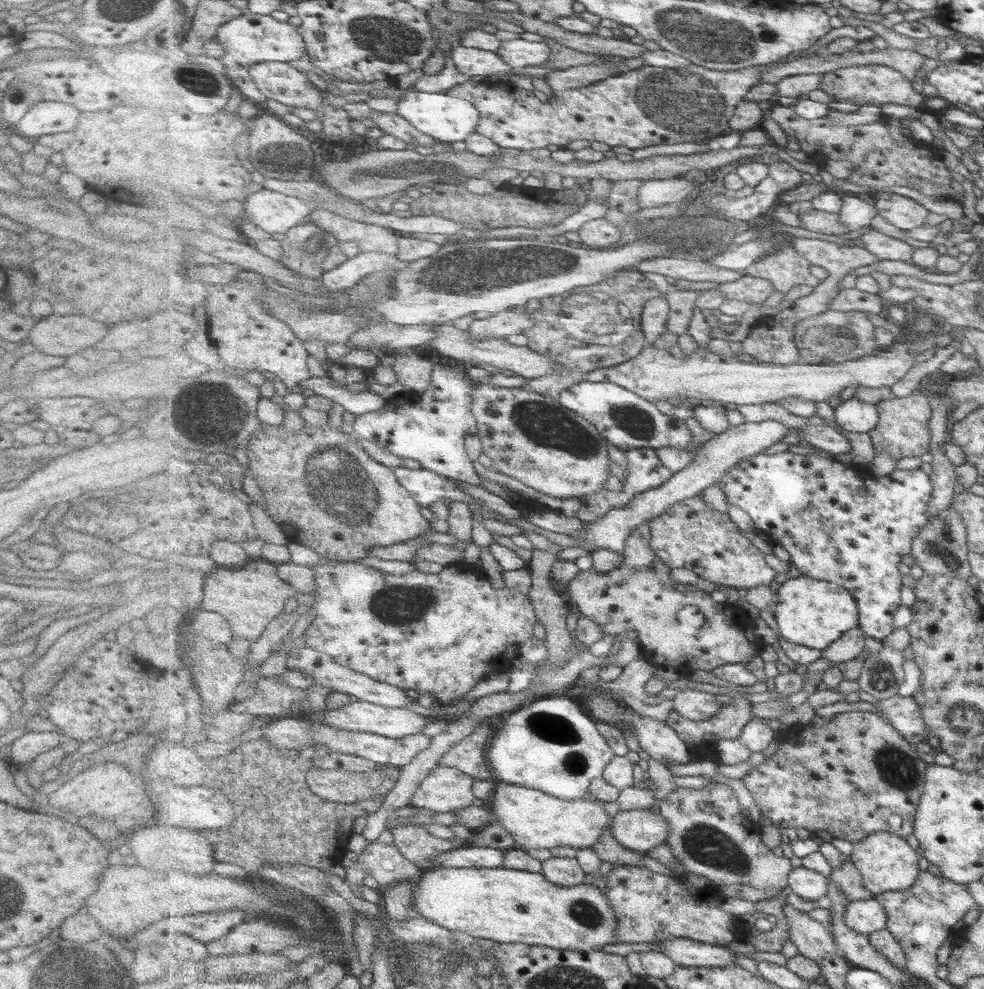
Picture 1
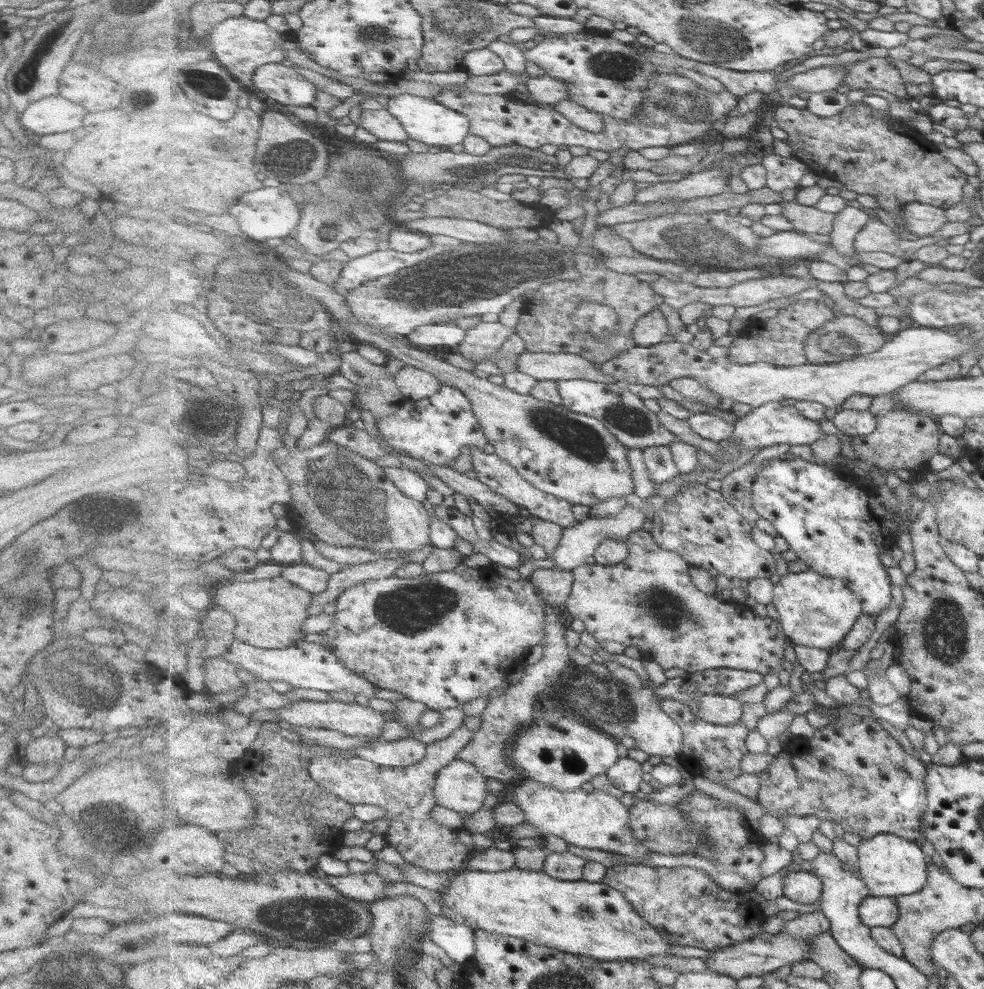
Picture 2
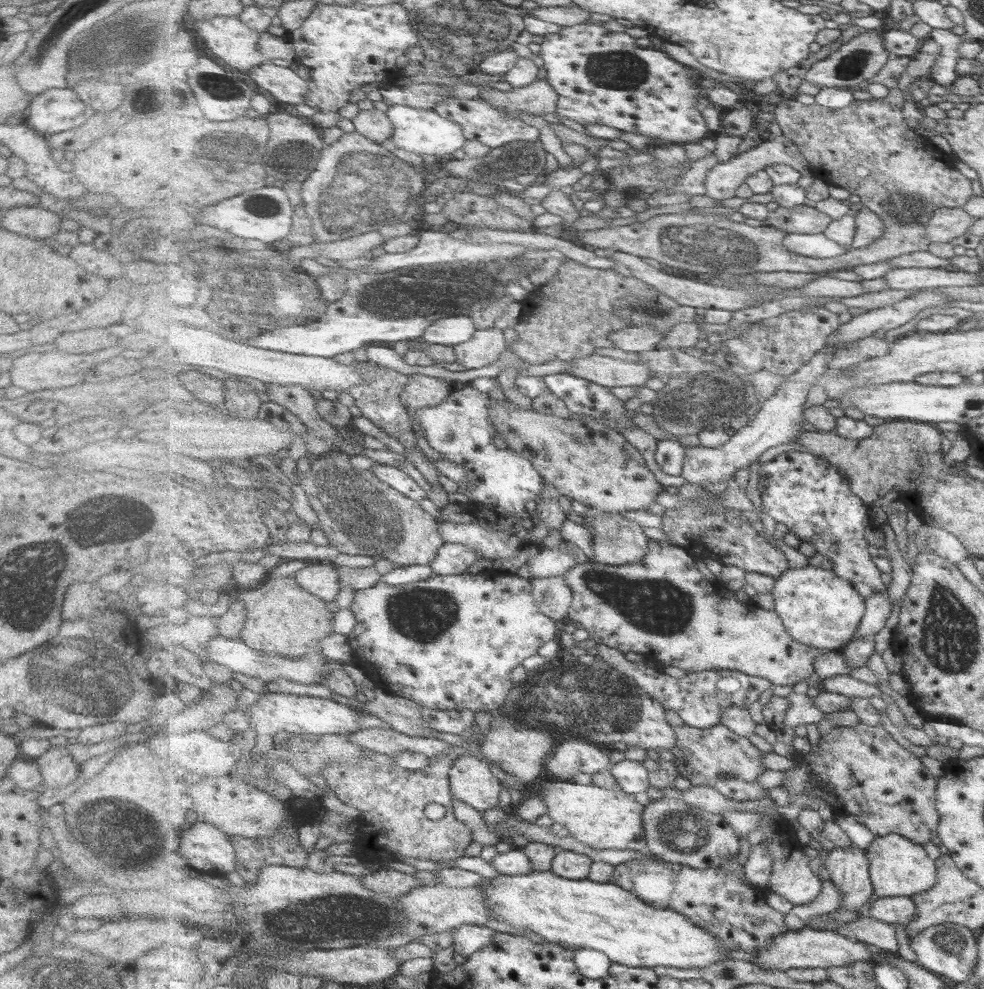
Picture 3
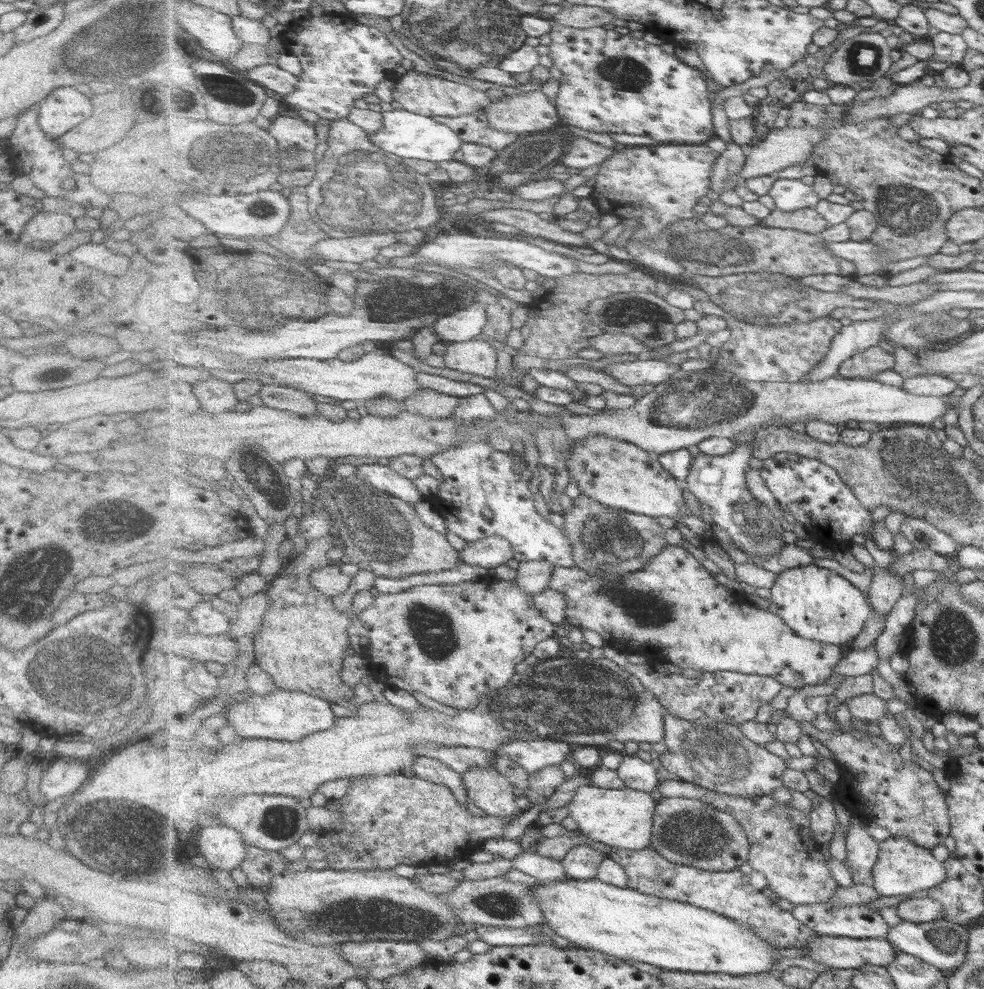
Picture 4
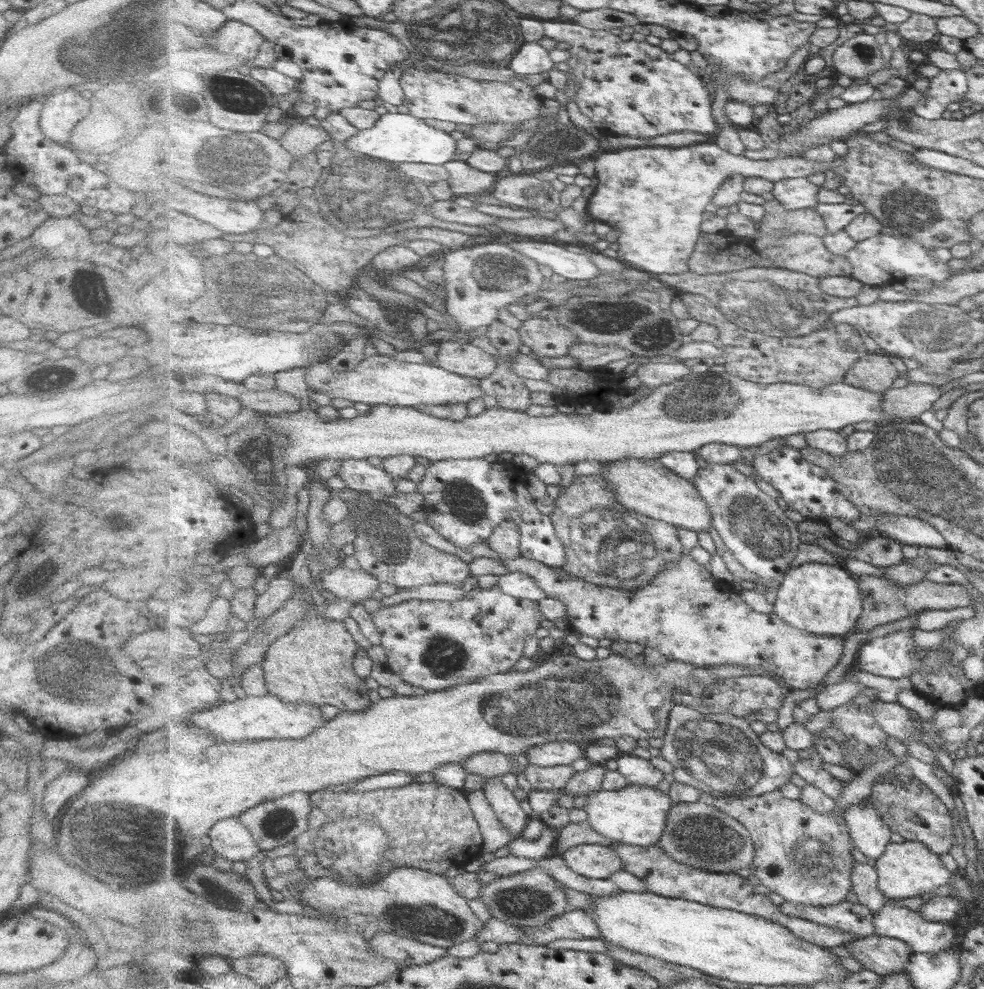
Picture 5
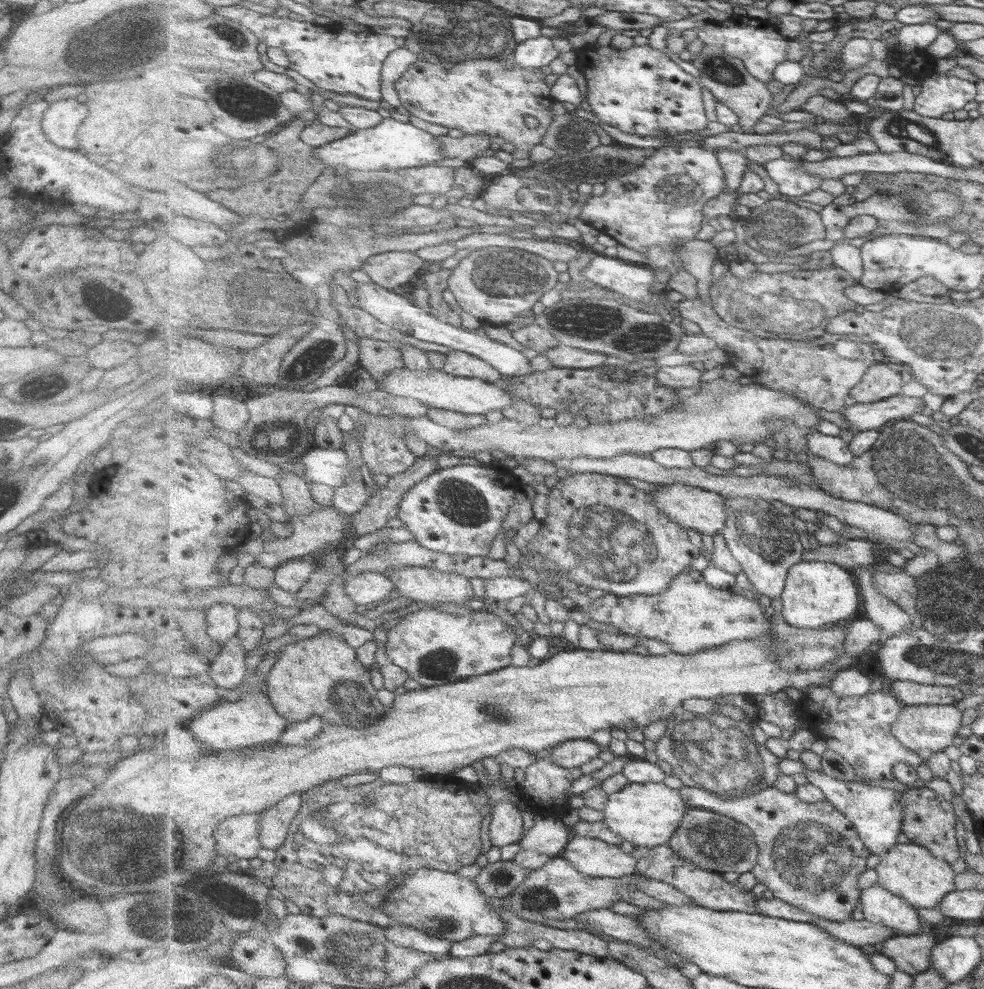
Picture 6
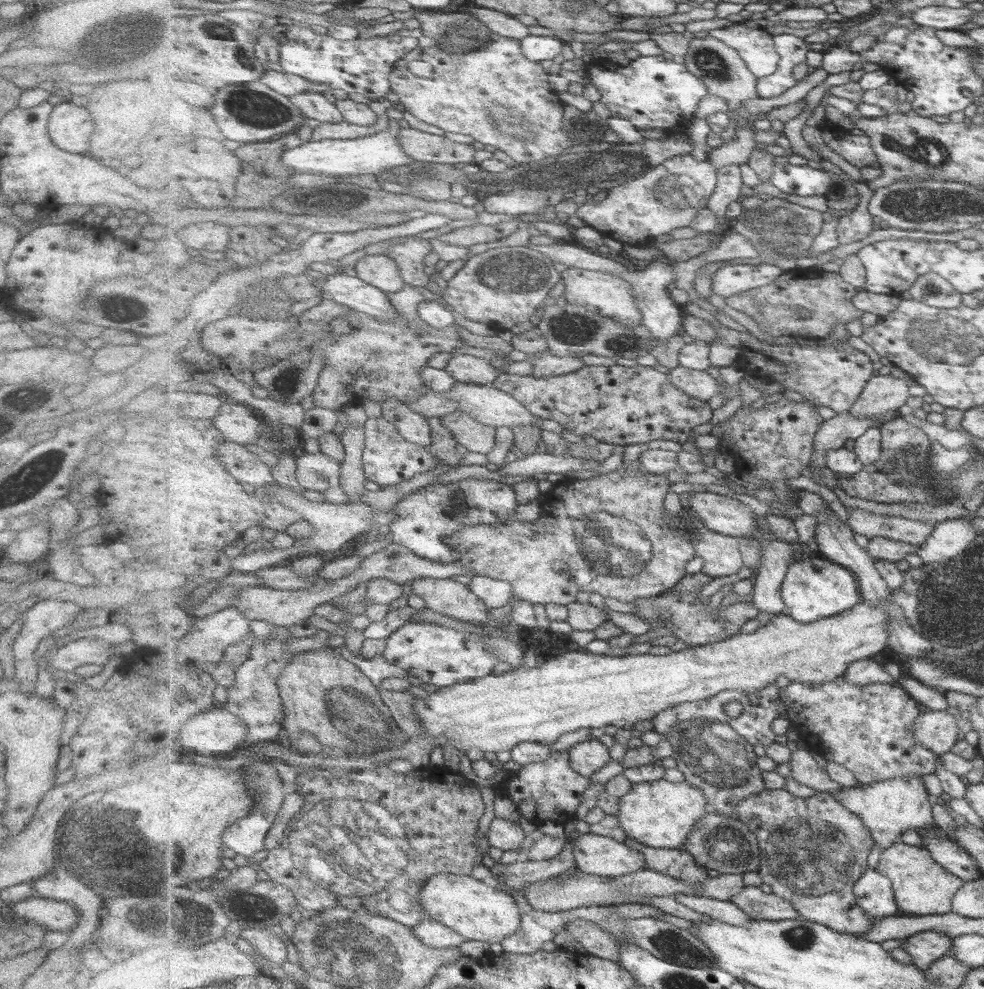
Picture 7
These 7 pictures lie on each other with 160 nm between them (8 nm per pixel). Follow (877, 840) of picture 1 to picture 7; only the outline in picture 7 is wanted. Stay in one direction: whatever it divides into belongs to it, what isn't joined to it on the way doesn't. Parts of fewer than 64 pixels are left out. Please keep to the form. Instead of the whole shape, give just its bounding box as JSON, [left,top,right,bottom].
[877,841,967,917]

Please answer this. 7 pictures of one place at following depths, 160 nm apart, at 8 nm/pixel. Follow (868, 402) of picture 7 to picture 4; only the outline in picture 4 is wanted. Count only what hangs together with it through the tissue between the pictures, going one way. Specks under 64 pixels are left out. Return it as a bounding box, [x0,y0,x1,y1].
[839,345,895,379]

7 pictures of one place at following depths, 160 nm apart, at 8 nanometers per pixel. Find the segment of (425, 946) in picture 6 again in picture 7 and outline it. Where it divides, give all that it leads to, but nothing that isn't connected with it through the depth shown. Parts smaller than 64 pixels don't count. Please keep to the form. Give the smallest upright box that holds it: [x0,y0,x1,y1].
[414,918,467,948]

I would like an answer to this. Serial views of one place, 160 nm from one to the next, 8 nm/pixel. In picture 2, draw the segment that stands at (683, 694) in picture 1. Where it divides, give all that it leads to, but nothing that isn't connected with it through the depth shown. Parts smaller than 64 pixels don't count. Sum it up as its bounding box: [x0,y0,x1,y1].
[694,694,744,726]

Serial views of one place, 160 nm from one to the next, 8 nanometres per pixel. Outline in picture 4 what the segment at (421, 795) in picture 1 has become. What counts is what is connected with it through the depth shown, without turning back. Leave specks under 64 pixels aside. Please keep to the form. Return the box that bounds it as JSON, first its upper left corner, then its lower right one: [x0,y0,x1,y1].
[464,768,524,816]

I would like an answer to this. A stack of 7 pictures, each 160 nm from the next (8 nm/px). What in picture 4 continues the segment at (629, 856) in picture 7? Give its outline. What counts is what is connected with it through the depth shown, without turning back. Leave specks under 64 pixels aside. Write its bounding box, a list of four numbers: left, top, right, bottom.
[563,844,606,880]

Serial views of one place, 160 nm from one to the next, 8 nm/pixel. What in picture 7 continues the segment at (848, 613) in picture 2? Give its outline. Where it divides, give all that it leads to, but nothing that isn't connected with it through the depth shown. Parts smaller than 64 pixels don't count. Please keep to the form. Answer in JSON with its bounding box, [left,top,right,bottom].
[783,556,864,624]

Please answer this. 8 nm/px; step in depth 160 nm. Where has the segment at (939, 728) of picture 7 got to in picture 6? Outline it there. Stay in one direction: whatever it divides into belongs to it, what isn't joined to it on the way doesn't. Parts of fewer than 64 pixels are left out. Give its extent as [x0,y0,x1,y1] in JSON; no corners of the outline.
[892,705,964,765]

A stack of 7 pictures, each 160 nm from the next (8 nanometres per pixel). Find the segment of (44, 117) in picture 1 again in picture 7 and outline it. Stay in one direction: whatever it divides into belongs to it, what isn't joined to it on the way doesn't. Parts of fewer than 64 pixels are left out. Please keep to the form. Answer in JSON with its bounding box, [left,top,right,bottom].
[48,102,94,152]

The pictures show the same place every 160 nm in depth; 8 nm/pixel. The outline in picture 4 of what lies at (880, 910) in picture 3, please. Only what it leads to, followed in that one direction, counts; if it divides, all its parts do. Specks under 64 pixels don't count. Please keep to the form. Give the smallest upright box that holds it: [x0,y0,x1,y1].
[898,897,944,924]

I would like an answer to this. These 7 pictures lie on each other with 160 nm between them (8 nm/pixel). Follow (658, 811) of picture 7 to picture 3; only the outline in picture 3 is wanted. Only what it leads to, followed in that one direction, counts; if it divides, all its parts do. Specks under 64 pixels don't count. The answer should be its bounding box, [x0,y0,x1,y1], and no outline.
[536,781,648,851]

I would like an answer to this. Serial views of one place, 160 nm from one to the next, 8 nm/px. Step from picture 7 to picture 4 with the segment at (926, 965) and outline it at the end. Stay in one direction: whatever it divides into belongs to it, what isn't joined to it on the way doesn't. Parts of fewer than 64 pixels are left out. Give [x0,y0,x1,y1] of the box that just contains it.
[805,935,900,970]

